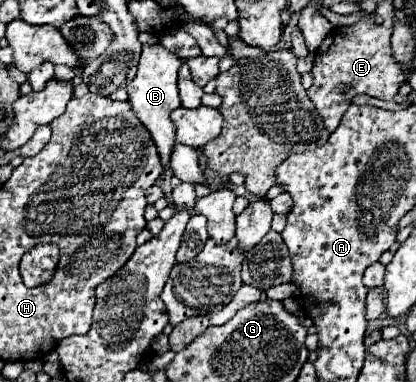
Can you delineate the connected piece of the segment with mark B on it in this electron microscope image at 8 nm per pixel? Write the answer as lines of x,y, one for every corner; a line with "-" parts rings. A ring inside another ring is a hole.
144,44
142,56
138,62
138,74
128,86
128,102
132,104
134,114
142,120
142,124
154,136
154,142
158,146
164,166
170,162
170,152
176,144
174,140
176,128
170,118
170,112
180,106
180,96
178,96
178,86
176,86
180,66
182,66
182,60
176,54
168,52
162,44

